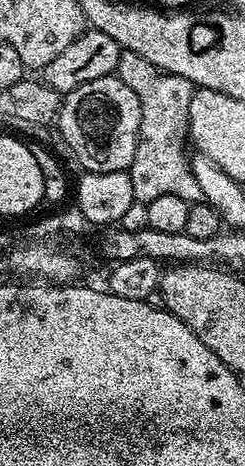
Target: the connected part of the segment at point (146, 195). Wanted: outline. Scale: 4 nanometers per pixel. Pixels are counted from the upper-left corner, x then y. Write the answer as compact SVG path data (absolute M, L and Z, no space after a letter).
M122 50L118 57L117 78L139 97L139 137L135 157L128 172L136 202L150 203L155 197L183 197L189 204L202 198L199 183L192 171L190 156L185 155L189 130L189 106L195 86L185 77L161 71L151 61L131 51Z

